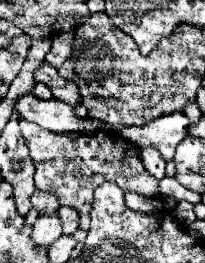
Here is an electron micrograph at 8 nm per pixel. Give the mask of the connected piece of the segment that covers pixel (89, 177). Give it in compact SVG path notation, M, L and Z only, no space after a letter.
M20 120L20 130L30 150L30 158L36 166L36 188L42 192L52 192L62 206L70 206L80 214L80 228L90 228L90 208L92 192L98 184L106 180L122 186L124 192L136 192L146 198L162 198L158 192L158 180L144 168L140 158L140 148L122 140L118 134L96 132L93 136L58 134L40 130L36 124Z

